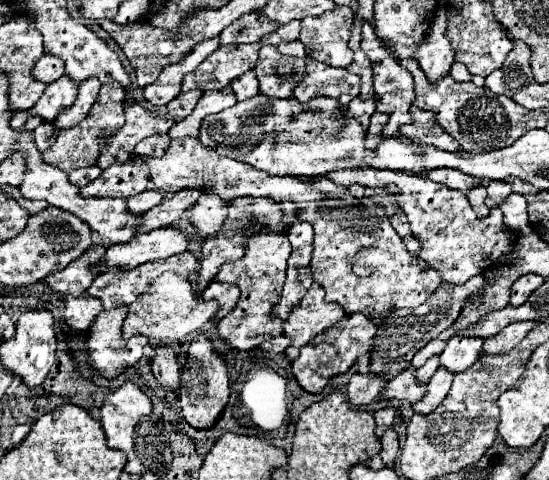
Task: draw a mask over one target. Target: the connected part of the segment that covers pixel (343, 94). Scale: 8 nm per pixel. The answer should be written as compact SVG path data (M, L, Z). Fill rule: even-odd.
M310 59L306 71L306 77L294 89L296 99L310 101L316 95L328 95L336 97L340 105L348 105L360 93L360 77L346 69L330 67Z

